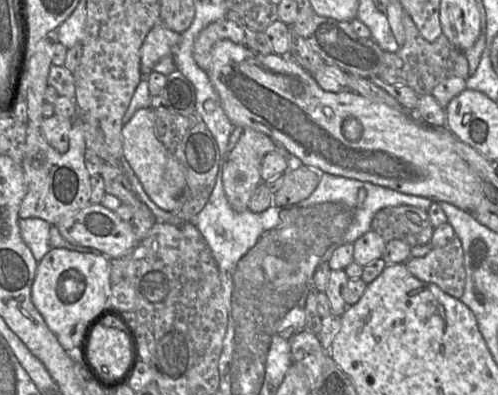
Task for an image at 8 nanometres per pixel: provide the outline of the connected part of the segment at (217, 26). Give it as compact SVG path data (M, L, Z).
M224 18L209 24L198 34L193 45L194 59L201 69L208 71L212 48L223 39L246 45L244 29L235 21Z

